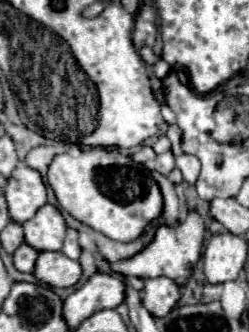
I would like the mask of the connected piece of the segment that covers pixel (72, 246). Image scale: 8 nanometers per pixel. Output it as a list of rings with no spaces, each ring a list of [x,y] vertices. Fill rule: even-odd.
[[[68,229],[66,231],[66,239],[64,239],[64,247],[62,253],[70,259],[78,259],[80,257],[80,245],[78,245],[78,231]]]

